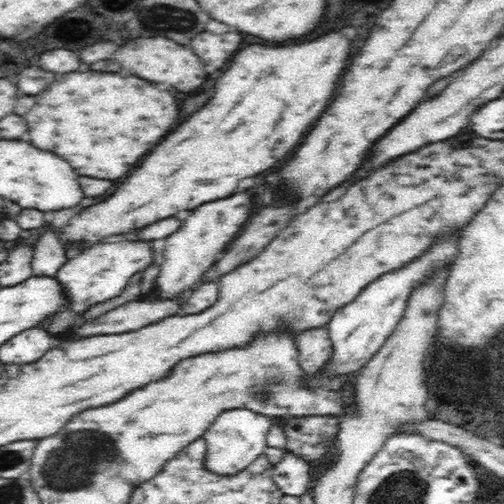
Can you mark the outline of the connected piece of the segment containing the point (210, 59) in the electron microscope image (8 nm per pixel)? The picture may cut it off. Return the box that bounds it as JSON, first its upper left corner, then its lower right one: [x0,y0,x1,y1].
[192,32,242,68]

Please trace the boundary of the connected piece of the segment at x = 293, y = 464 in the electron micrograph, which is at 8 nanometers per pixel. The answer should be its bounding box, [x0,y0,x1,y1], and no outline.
[271,451,314,496]

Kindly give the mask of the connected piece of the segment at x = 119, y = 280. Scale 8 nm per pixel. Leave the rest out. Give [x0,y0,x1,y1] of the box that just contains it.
[55,242,154,314]

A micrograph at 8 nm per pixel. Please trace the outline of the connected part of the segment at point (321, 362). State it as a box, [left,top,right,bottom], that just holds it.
[296,328,334,376]

